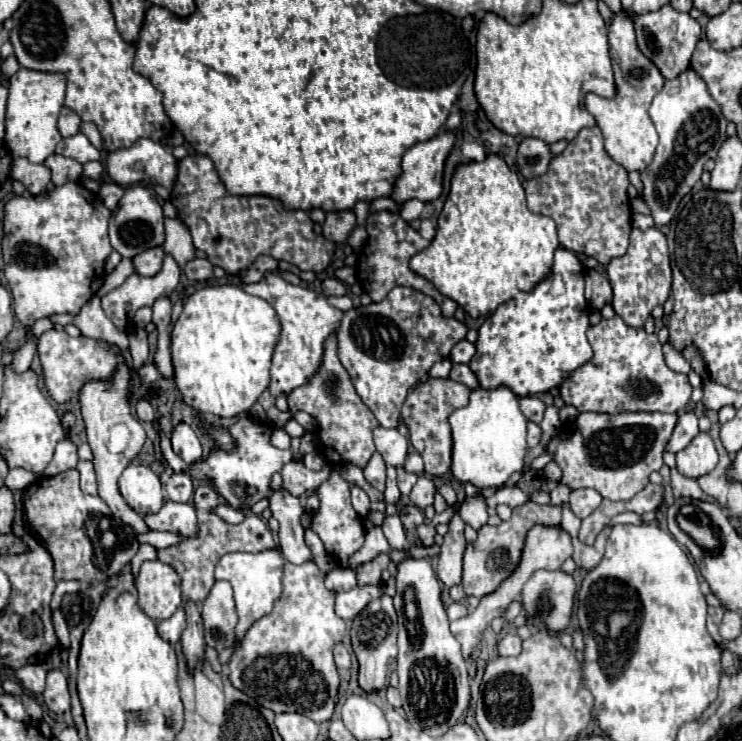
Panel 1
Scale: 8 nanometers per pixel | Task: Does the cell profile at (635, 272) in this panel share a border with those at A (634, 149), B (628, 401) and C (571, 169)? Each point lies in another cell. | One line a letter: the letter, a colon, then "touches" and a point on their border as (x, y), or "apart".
A: apart
B: touches (626, 324)
C: touches (626, 250)

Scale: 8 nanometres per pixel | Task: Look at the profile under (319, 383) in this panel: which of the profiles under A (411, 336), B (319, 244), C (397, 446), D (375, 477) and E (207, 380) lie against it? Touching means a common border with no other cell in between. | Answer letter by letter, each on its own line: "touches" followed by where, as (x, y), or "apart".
A: touches (352, 382)
B: apart
C: touches (373, 437)
D: touches (368, 460)
E: apart

